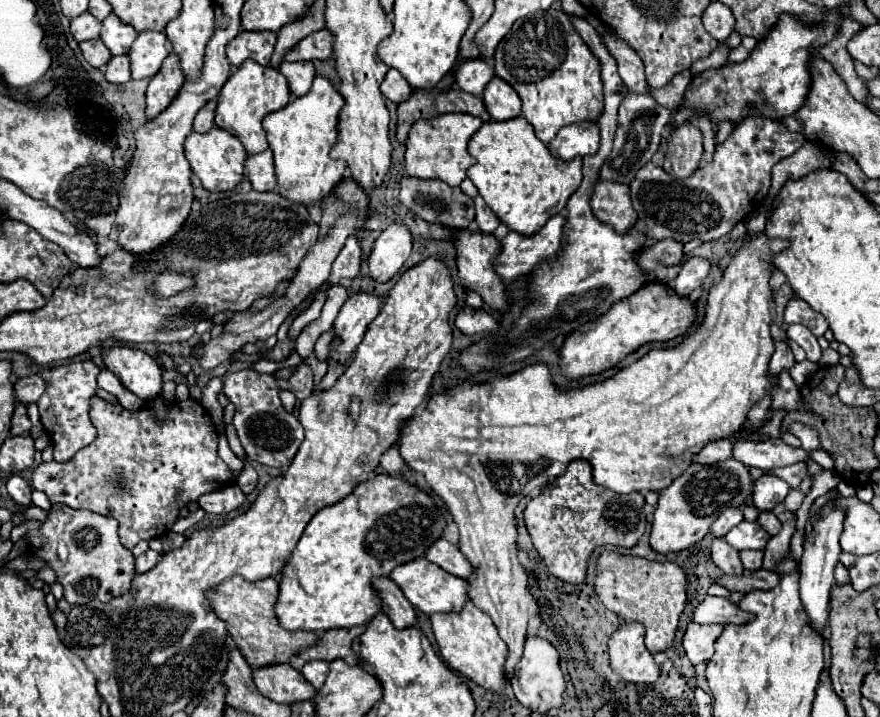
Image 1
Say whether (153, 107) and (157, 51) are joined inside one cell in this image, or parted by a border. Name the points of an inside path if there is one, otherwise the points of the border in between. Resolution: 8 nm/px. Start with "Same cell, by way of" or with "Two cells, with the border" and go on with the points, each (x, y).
Two cells, with the border (150, 79), (153, 78), (153, 76), (157, 74), (157, 72), (161, 69), (161, 66), (163, 65), (165, 58), (169, 56), (171, 50)

